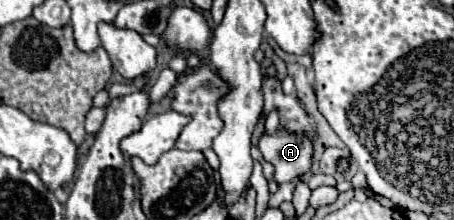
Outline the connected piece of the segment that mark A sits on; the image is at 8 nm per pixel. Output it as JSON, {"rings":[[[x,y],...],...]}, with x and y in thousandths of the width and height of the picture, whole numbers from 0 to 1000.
{"rings":[[[612,582],[604,609],[577,609],[568,673],[586,736],[604,755],[599,818],[608,836],[639,827],[648,800],[670,800],[687,764],[687,627],[665,600]]]}

